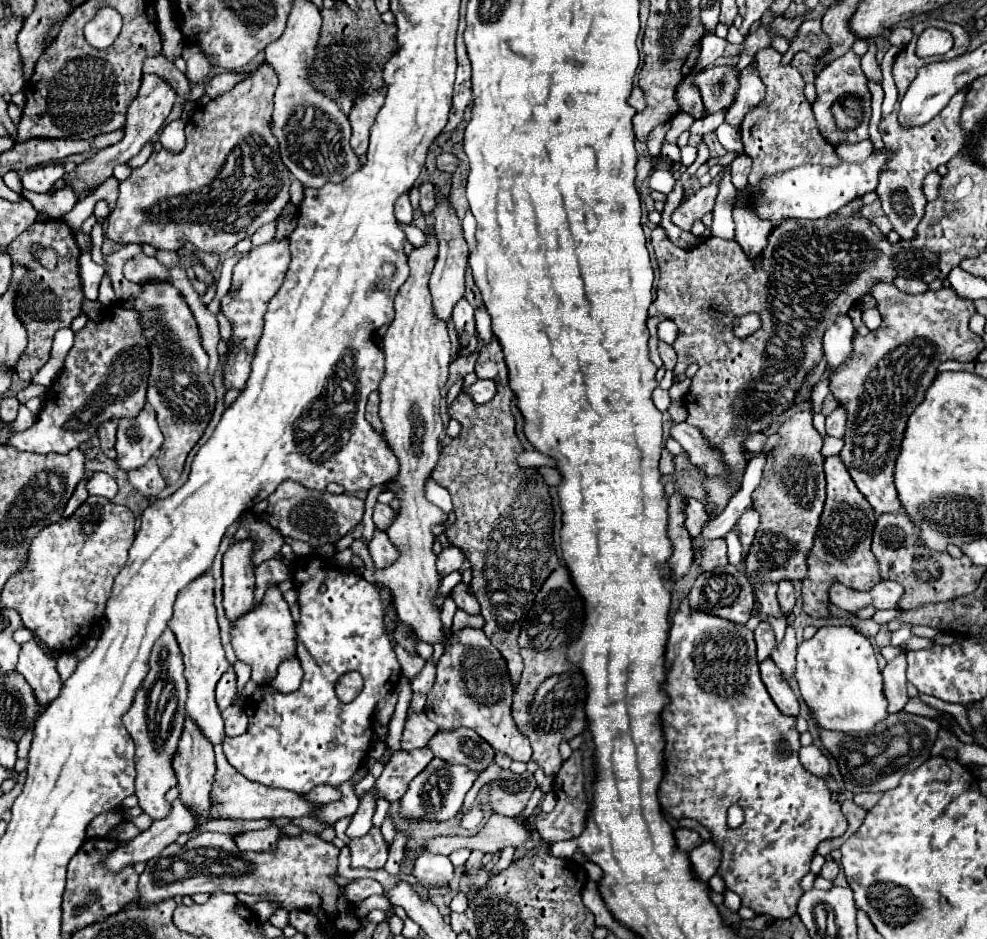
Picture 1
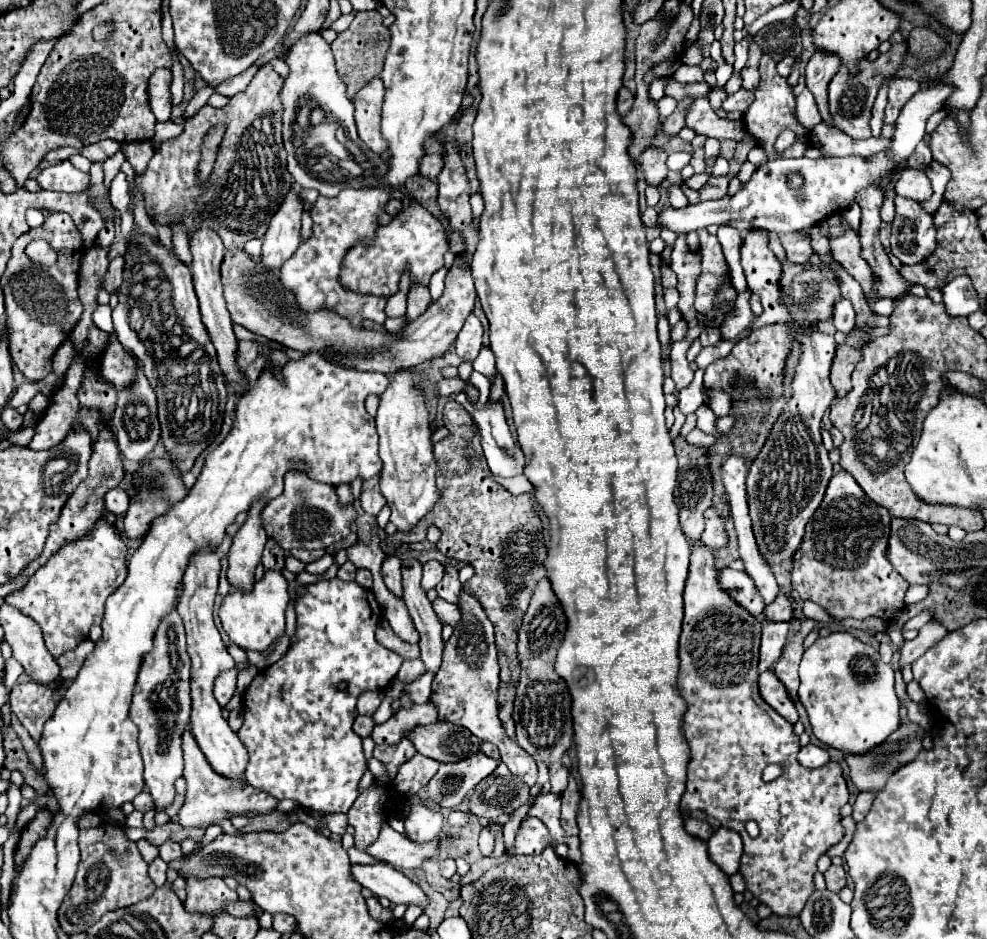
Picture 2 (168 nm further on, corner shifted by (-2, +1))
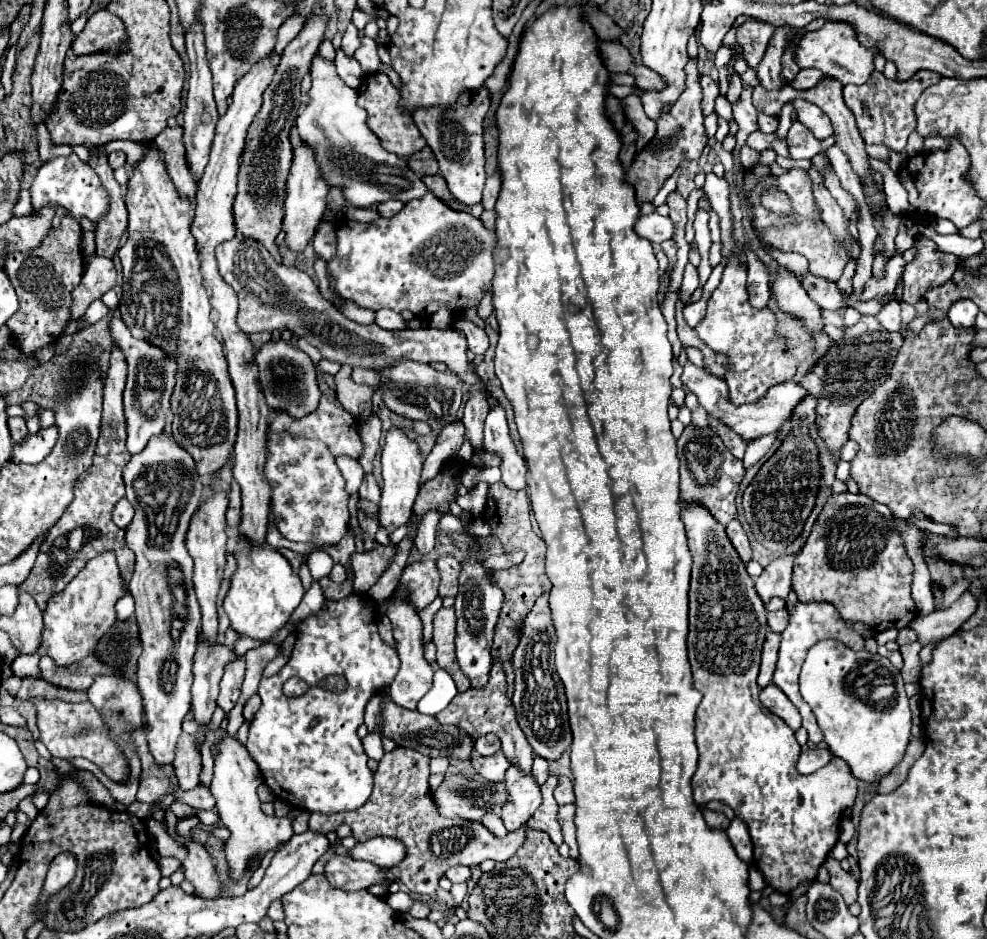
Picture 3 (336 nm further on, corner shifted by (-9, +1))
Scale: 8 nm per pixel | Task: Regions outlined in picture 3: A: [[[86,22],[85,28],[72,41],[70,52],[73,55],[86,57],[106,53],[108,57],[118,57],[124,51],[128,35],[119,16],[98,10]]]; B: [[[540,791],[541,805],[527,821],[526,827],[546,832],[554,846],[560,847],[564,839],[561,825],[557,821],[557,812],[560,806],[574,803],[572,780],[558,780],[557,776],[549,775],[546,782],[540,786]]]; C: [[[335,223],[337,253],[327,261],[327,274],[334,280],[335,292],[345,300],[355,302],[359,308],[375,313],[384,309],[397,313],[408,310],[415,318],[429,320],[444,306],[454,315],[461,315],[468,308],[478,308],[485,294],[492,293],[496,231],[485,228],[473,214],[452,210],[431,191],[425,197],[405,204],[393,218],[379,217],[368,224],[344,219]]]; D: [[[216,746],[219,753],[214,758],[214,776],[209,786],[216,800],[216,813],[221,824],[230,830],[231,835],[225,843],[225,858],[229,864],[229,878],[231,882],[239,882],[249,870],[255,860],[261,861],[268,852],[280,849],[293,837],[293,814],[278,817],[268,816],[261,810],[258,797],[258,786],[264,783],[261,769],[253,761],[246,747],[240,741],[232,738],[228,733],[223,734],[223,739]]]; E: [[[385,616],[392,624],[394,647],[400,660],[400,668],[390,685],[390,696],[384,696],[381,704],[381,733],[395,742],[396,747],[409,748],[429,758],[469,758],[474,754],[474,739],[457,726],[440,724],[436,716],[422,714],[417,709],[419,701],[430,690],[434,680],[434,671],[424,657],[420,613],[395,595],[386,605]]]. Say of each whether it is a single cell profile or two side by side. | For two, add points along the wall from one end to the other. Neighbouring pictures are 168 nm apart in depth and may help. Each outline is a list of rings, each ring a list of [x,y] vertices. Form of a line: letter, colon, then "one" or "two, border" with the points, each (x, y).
A: one
B: two, border (558, 780), (553, 788), (552, 795), (559, 806)
C: one
D: one
E: two, border (388, 696), (402, 707), (416, 709)

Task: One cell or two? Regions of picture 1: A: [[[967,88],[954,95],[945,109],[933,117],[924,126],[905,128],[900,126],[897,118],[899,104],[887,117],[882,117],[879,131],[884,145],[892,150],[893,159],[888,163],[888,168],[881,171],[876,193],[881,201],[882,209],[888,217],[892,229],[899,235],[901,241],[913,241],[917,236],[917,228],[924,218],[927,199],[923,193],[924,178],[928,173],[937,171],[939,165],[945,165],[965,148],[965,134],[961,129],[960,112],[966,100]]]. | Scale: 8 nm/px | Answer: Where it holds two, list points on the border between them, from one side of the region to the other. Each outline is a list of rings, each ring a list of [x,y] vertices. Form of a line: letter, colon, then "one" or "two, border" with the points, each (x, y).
A: one

